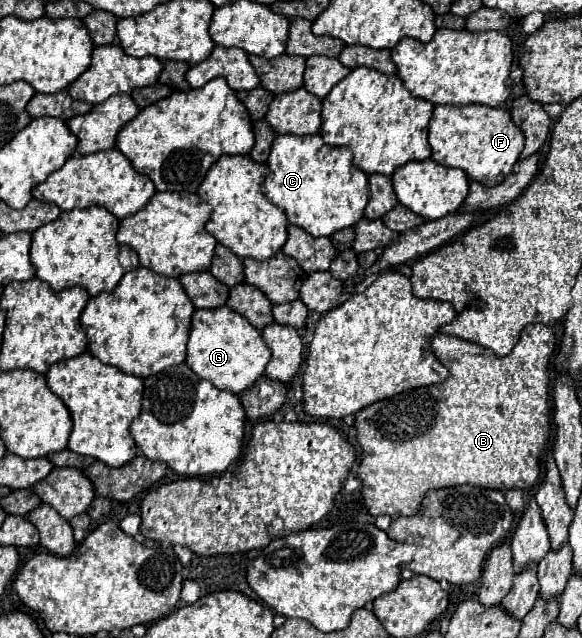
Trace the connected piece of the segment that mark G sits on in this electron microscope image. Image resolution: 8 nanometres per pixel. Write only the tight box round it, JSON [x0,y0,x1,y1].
[188,307,270,395]

